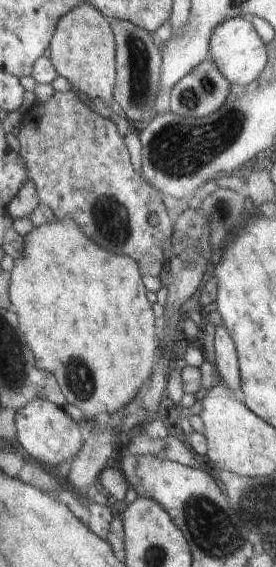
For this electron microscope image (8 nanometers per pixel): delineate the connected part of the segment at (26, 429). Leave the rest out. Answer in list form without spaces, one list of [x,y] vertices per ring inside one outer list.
[[[47,399],[34,400],[18,410],[17,426],[18,439],[22,447],[42,466],[50,465],[55,468],[60,467],[60,463],[64,463],[64,461],[71,462],[85,443],[85,439],[78,430],[78,423],[72,420],[63,408],[54,405]]]

